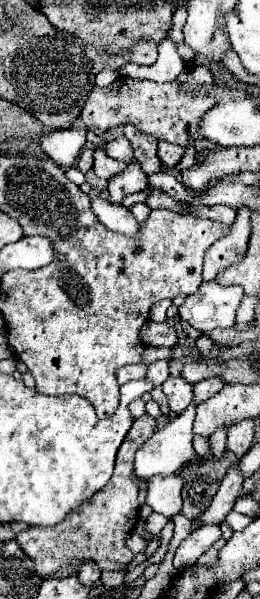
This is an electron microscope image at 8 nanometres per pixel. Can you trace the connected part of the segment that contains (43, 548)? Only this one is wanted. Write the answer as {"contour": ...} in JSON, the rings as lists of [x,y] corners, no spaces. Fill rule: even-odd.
{"contour":[[[142,415],[134,419],[126,439],[118,449],[114,475],[108,481],[108,485],[104,485],[104,489],[96,491],[88,501],[84,501],[80,509],[70,511],[62,523],[54,527],[28,527],[16,537],[16,541],[20,543],[24,553],[36,563],[36,571],[44,579],[84,559],[94,559],[102,569],[116,569],[116,565],[128,565],[132,561],[134,553],[124,543],[126,535],[132,531],[132,527],[136,527],[138,509],[140,509],[140,503],[138,503],[140,487],[132,479],[132,463],[134,463],[136,449],[144,441],[148,441],[154,431],[156,431],[154,417]]]}

